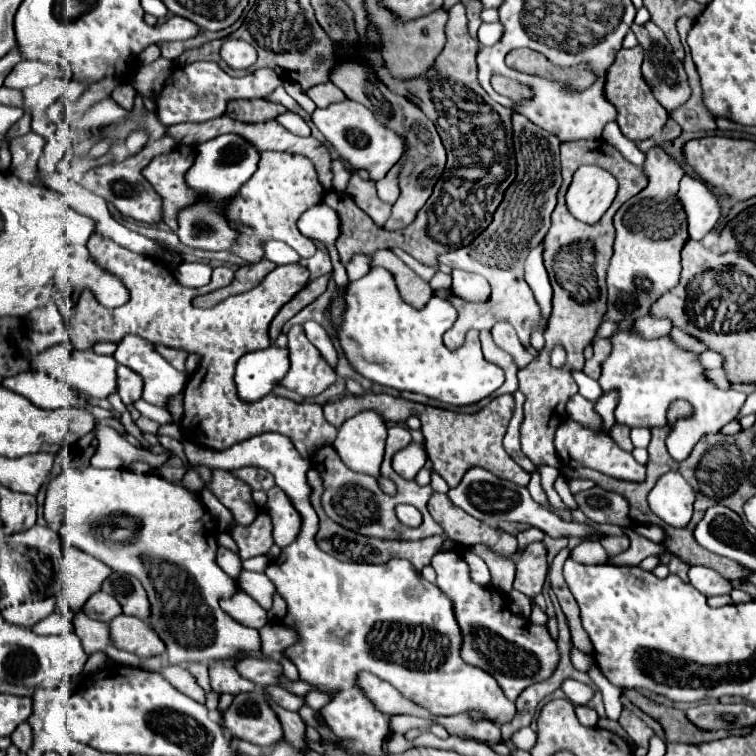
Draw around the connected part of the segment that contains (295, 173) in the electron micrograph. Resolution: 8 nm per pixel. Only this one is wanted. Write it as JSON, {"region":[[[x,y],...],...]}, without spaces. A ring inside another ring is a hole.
{"region":[[[263,152],[257,172],[249,178],[249,182],[245,182],[245,186],[239,190],[239,196],[235,196],[225,210],[231,226],[241,232],[233,254],[247,262],[259,262],[259,258],[263,258],[261,244],[267,240],[281,240],[289,244],[301,258],[313,256],[317,248],[299,232],[297,218],[307,208],[323,202],[323,194],[325,190],[319,184],[317,172],[309,158],[287,152]]]}

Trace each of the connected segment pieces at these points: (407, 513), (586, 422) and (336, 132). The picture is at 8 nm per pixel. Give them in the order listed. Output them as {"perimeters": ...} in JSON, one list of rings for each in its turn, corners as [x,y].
{"perimeters":[[[[397,506],[397,518],[405,524],[405,526],[419,526],[421,524],[421,514],[419,510],[415,510],[413,506]]],[[[575,394],[575,396],[569,398],[569,402],[567,402],[567,414],[569,414],[575,422],[583,424],[585,428],[591,428],[591,430],[601,432],[601,426],[603,426],[601,416],[595,412],[593,402],[585,400],[581,394]]],[[[343,100],[327,108],[317,108],[311,114],[311,120],[345,162],[349,162],[355,170],[359,168],[367,170],[369,178],[375,182],[381,180],[397,164],[397,160],[403,154],[403,142],[399,140],[399,136],[383,126],[375,126],[373,112],[369,112],[359,102]]]]}

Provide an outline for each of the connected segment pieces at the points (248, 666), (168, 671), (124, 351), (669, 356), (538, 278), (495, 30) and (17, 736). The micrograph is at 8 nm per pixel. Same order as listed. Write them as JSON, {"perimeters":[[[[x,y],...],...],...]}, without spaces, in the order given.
{"perimeters":[[[[245,658],[235,664],[235,670],[251,680],[257,686],[267,686],[267,684],[277,684],[277,676],[281,674],[281,666],[277,660],[255,660],[255,658]]],[[[165,666],[161,668],[161,676],[179,692],[187,694],[189,698],[197,700],[197,702],[205,702],[205,692],[203,688],[195,682],[195,678],[191,676],[191,672],[185,666]]],[[[125,336],[119,344],[117,344],[117,352],[113,354],[113,358],[131,368],[133,372],[139,372],[139,376],[143,378],[143,400],[149,402],[149,404],[155,404],[159,408],[165,408],[169,406],[171,398],[175,398],[177,394],[183,392],[185,384],[187,384],[187,374],[183,372],[177,372],[161,354],[157,354],[155,346],[147,340],[141,340],[139,336]]],[[[625,320],[621,322],[621,330],[619,334],[611,336],[611,342],[613,342],[613,352],[611,356],[603,362],[603,374],[599,378],[599,384],[603,388],[603,392],[609,392],[609,390],[619,390],[619,404],[615,408],[615,420],[619,424],[625,424],[629,428],[635,428],[635,426],[643,426],[643,428],[663,428],[667,426],[667,410],[669,406],[675,402],[675,400],[687,400],[691,406],[693,406],[693,415],[689,418],[683,418],[678,420],[665,444],[667,444],[667,450],[671,454],[673,460],[685,460],[693,446],[705,436],[705,434],[715,434],[721,430],[721,426],[725,426],[727,422],[731,422],[739,408],[743,406],[745,402],[745,394],[741,392],[735,392],[735,390],[717,390],[713,384],[709,384],[703,376],[703,368],[697,364],[697,354],[689,354],[689,352],[683,352],[679,350],[667,336],[659,338],[659,340],[643,340],[639,338],[637,334],[631,334],[629,328],[631,328],[633,320]]],[[[537,246],[535,250],[529,252],[527,260],[525,260],[525,280],[529,284],[529,288],[535,294],[535,300],[543,312],[543,320],[549,318],[551,314],[551,284],[549,284],[549,274],[543,266],[543,246]]],[[[495,22],[495,24],[481,24],[479,26],[479,42],[483,46],[493,46],[495,42],[499,42],[501,34],[503,34],[503,28],[501,28],[499,22]]],[[[27,722],[19,724],[19,726],[15,728],[15,732],[11,734],[11,740],[13,740],[13,744],[15,744],[15,746],[17,746],[21,752],[27,752],[27,750],[31,748],[31,744],[33,744],[31,726],[29,726]]]]}

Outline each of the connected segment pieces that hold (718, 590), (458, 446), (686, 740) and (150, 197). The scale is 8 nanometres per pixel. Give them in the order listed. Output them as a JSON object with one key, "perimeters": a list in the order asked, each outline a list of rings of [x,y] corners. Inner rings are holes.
{"perimeters":[[[[691,566],[689,568],[689,582],[705,596],[717,596],[717,594],[729,594],[731,582],[727,582],[723,576],[719,576],[715,570],[705,566]]],[[[367,392],[361,398],[345,396],[333,404],[325,404],[323,410],[325,410],[327,422],[333,424],[335,428],[339,428],[345,420],[353,418],[355,414],[359,414],[363,410],[375,410],[375,412],[379,412],[379,416],[385,422],[393,422],[393,424],[405,422],[409,416],[417,416],[421,420],[421,430],[425,436],[427,458],[433,462],[433,470],[445,478],[449,488],[455,488],[461,482],[461,478],[469,466],[483,466],[485,470],[493,472],[499,478],[505,478],[509,482],[526,487],[529,482],[529,474],[519,464],[515,464],[515,460],[505,452],[505,448],[501,444],[507,424],[513,414],[513,406],[515,406],[513,396],[505,394],[505,396],[491,400],[483,410],[479,410],[475,414],[457,414],[457,412],[443,410],[443,408],[415,404],[415,402],[409,402],[403,398],[393,398],[389,394]]],[[[623,690],[623,696],[631,700],[631,704],[635,704],[637,708],[641,708],[645,714],[649,714],[651,718],[655,718],[667,736],[667,742],[681,742],[681,744],[703,744],[703,742],[711,742],[711,740],[719,740],[731,734],[743,734],[749,732],[749,728],[745,730],[717,730],[717,732],[705,732],[699,730],[697,726],[693,726],[687,716],[671,706],[661,706],[655,702],[649,702],[647,698],[643,698],[639,692],[635,690]]],[[[163,136],[161,140],[149,142],[139,154],[125,158],[123,162],[113,162],[113,164],[105,164],[99,168],[93,168],[85,174],[85,178],[79,182],[83,188],[91,190],[93,194],[101,196],[103,200],[107,200],[109,204],[113,204],[123,216],[129,216],[133,220],[141,220],[141,222],[159,222],[161,220],[161,198],[159,194],[151,188],[151,184],[141,176],[141,170],[147,162],[151,162],[157,154],[163,152],[171,152],[175,148],[173,140],[169,136]]]]}

